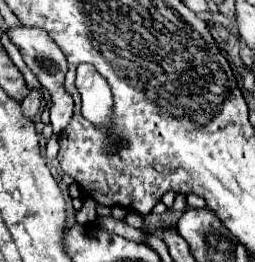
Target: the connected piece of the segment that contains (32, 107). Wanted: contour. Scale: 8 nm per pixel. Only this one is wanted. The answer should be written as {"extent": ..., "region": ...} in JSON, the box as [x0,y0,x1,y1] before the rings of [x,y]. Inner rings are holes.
{"extent":[21,89,43,119],"region":[[[41,89],[29,91],[29,95],[21,101],[21,105],[23,105],[25,115],[27,115],[29,119],[33,119],[33,117],[37,115],[37,111],[41,109],[41,105],[43,105],[43,91],[41,91]]]}

